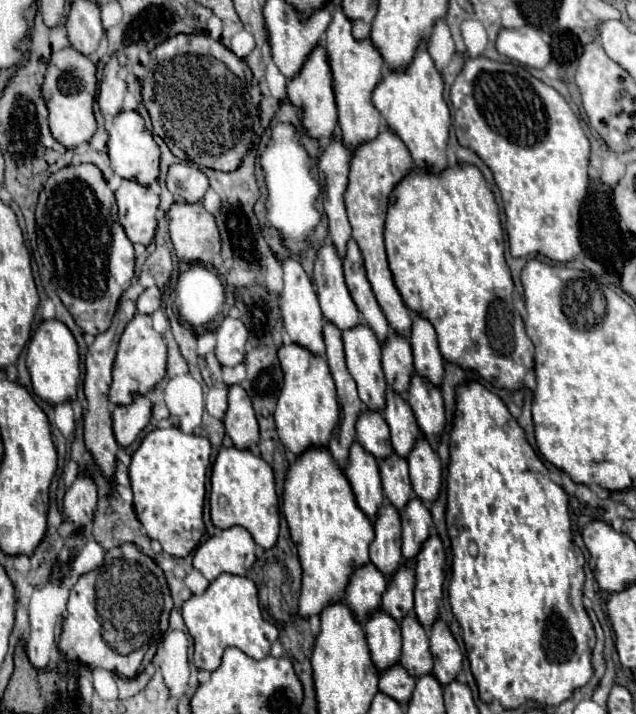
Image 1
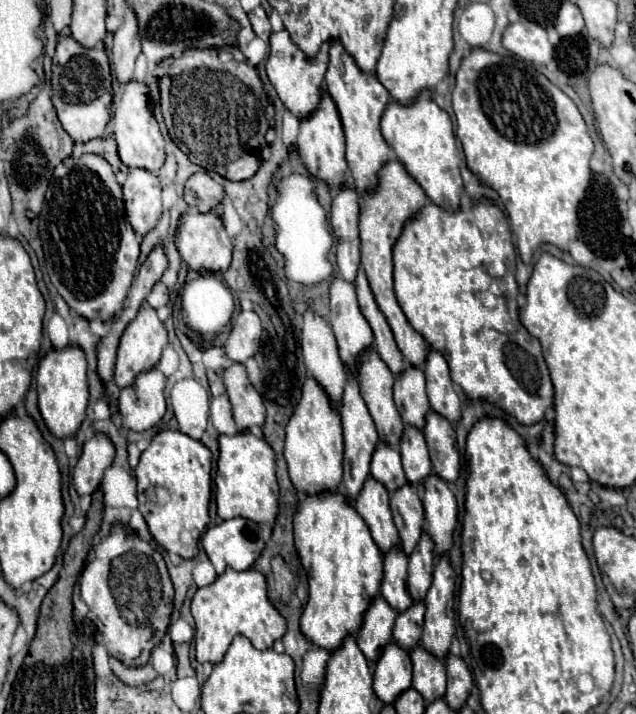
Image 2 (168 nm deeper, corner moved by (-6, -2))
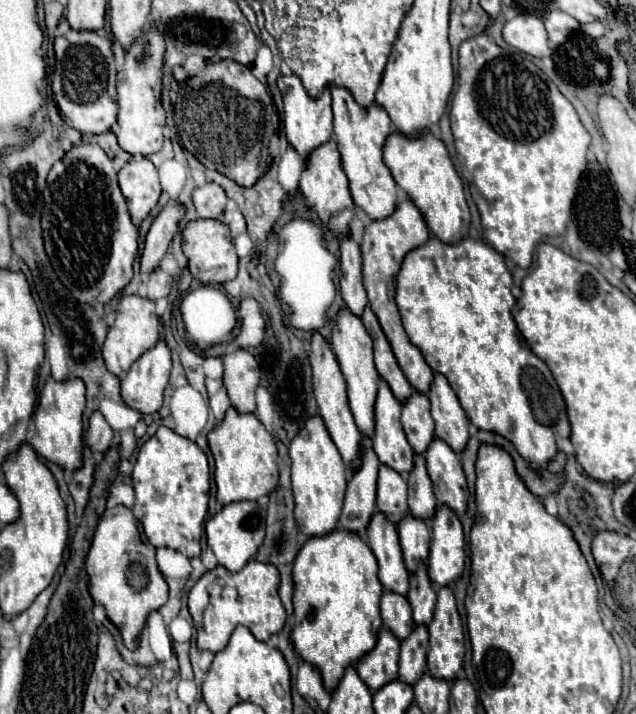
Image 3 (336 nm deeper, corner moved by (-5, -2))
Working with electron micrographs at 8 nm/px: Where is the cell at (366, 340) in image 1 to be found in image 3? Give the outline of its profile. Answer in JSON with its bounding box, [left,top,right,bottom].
[373,381,415,477]

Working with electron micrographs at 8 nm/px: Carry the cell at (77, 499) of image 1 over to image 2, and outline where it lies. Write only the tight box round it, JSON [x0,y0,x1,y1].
[74,435,114,497]

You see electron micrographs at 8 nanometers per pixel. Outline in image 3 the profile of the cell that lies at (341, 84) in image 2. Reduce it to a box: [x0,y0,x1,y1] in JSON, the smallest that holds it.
[331,87,397,221]

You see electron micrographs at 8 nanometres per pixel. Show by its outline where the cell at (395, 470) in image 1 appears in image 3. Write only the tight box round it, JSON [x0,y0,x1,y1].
[399,515,429,573]

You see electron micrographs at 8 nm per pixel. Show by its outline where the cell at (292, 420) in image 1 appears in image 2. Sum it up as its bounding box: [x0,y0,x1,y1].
[284,377,344,495]

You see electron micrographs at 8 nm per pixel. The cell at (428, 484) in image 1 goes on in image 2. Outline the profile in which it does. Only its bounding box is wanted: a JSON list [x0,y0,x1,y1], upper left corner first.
[422,473,456,555]

